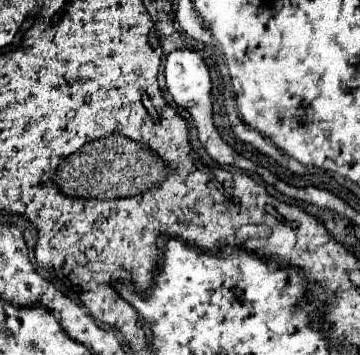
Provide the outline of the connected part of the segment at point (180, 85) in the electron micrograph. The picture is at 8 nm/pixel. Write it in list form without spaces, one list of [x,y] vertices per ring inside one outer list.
[[[188,48],[170,52],[168,58],[166,58],[166,64],[164,64],[164,78],[166,78],[168,94],[172,96],[172,100],[174,100],[180,108],[184,108],[184,110],[192,116],[192,122],[194,122],[194,126],[196,126],[196,130],[198,130],[198,142],[206,148],[206,152],[210,154],[210,158],[212,158],[216,164],[220,164],[220,166],[236,166],[236,168],[242,168],[242,170],[248,170],[248,172],[250,172],[250,170],[252,170],[252,172],[260,172],[260,176],[262,176],[268,184],[272,184],[272,186],[274,186],[274,184],[278,186],[280,182],[283,182],[276,178],[274,174],[270,174],[270,172],[258,168],[256,164],[252,164],[250,160],[242,158],[242,156],[236,154],[226,142],[222,142],[222,138],[220,138],[220,134],[218,134],[218,130],[214,128],[214,122],[212,122],[212,100],[210,100],[212,82],[210,82],[210,74],[208,74],[208,68],[206,68],[204,60],[202,60],[196,52],[188,50]]]

